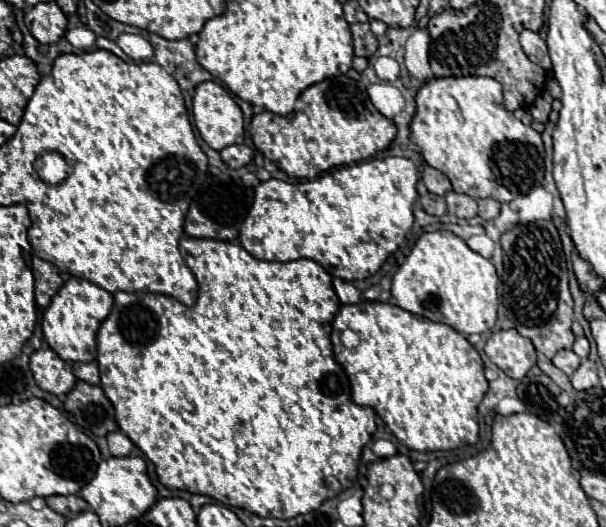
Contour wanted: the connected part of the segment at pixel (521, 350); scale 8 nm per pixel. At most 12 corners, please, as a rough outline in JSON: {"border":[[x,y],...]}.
{"border":[[517,329],[495,331],[485,353],[513,379],[537,363],[537,349]]}

